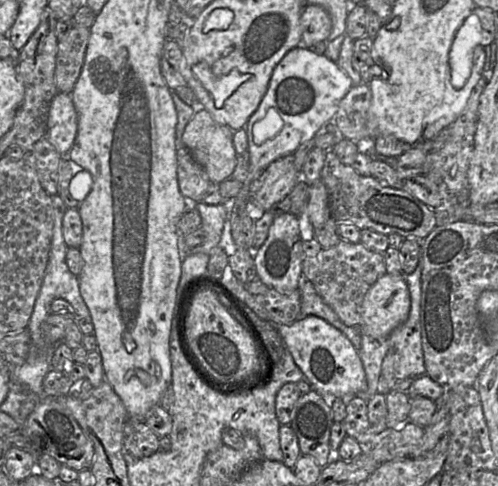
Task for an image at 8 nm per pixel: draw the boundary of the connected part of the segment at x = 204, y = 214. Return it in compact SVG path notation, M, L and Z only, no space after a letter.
M235 198L224 199L217 205L208 205L199 202L197 209L202 218L201 227L205 231L205 238L201 245L189 250L189 253L210 254L213 248L218 246L221 239L224 223L227 218L230 220L230 211Z

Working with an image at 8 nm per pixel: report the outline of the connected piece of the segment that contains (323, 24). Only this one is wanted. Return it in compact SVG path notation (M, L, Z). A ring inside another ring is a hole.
M305 5L300 17L301 42L307 48L326 40L332 30L328 12L320 5Z

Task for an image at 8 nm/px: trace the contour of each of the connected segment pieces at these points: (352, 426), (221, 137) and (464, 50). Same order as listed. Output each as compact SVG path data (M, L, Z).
M355 396L348 402L343 423L347 435L354 437L360 444L371 444L379 436L372 432L367 401L361 397Z
M201 105L185 127L182 140L211 182L220 184L231 177L237 157L233 131L216 122Z
M470 14L459 28L449 53L451 84L460 90L471 75L474 49L480 45L482 28L478 16Z

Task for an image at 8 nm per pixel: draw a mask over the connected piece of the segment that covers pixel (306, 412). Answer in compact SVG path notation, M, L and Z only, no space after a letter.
M313 389L300 396L290 426L298 437L301 453L313 456L322 468L329 464L333 424L332 406L318 391Z

